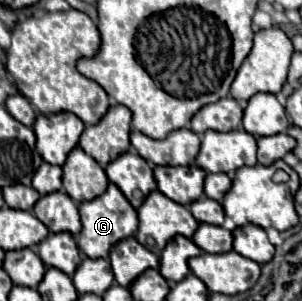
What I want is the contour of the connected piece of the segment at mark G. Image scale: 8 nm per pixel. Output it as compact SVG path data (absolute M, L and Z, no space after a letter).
M110 184L102 196L90 202L82 202L80 216L82 216L82 232L80 232L78 248L88 258L108 258L110 250L118 242L132 238L138 232L138 214L116 184Z

